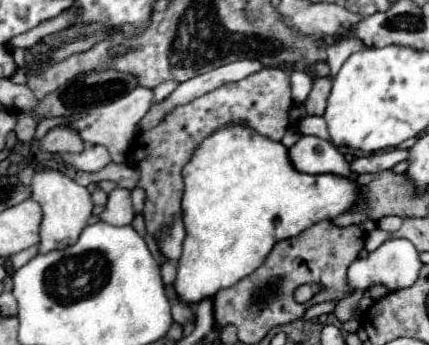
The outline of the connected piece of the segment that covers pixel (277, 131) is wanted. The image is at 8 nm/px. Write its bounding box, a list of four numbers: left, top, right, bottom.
[130,69,294,235]

